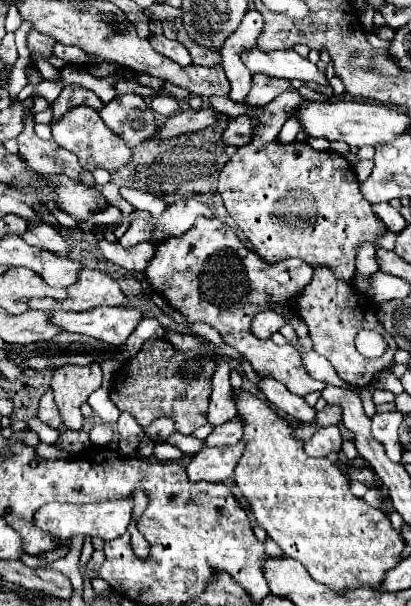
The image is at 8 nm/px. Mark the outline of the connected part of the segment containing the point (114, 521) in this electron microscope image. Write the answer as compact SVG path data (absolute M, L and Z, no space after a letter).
M104 501L104 503L88 503L88 505L72 505L72 503L48 503L36 511L34 525L44 529L44 533L52 533L56 537L56 547L70 547L74 537L100 537L102 541L116 539L124 535L130 525L132 501Z

